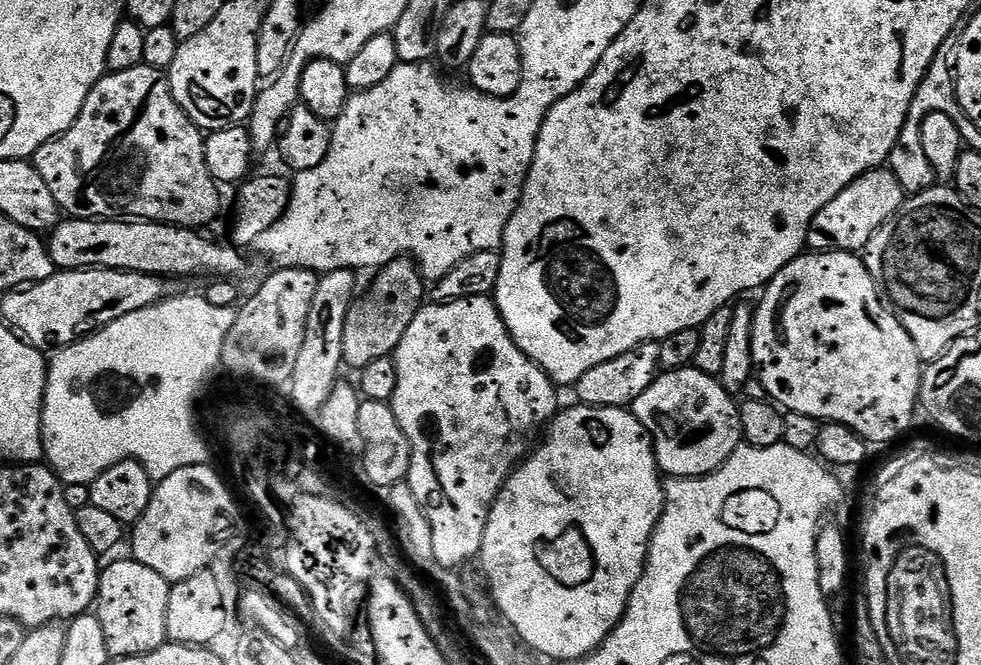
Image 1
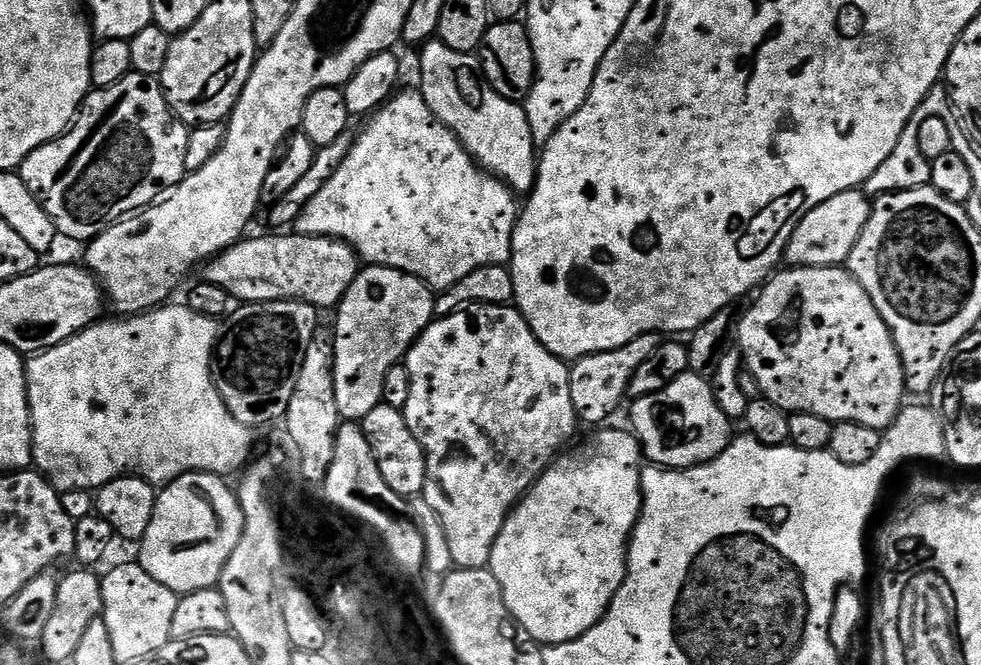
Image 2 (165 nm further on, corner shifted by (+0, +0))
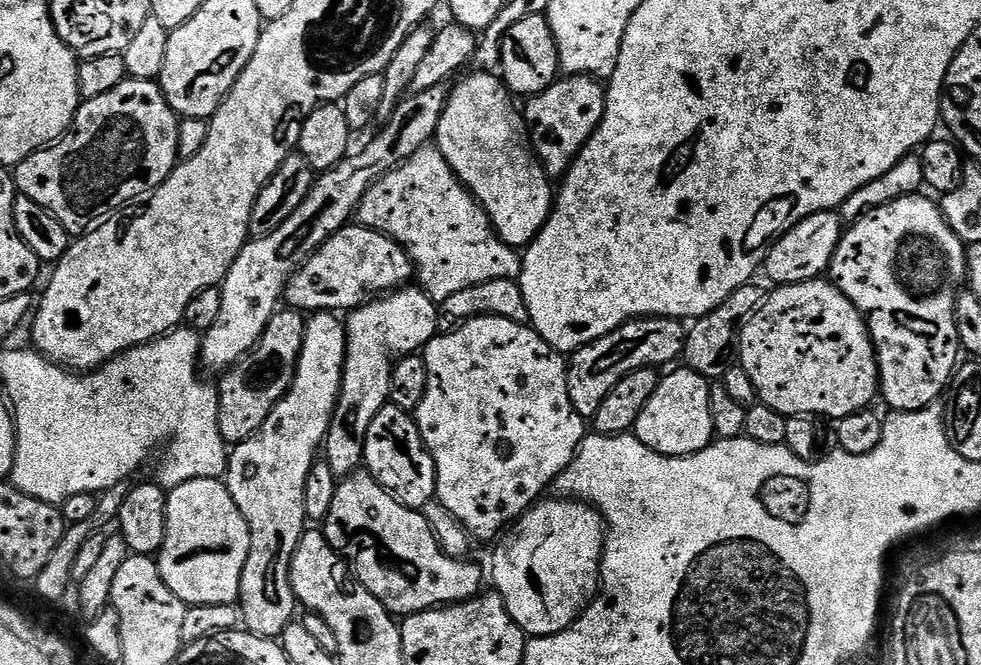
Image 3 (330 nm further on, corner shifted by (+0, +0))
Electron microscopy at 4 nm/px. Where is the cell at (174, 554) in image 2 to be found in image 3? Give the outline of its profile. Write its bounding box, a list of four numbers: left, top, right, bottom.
[158,479,250,605]

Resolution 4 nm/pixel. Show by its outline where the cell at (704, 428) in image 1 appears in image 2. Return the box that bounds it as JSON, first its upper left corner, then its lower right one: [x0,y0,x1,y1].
[631,371,734,468]

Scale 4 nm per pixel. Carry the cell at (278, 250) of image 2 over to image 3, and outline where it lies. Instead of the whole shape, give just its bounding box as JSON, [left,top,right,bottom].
[283,222,414,314]

